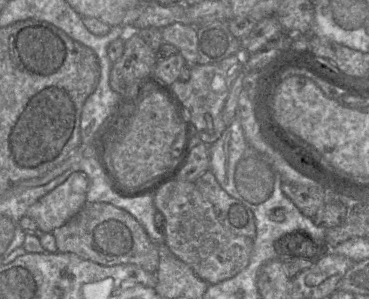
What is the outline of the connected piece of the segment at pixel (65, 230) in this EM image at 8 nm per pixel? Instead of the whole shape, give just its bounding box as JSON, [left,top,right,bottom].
[51,203,160,273]

